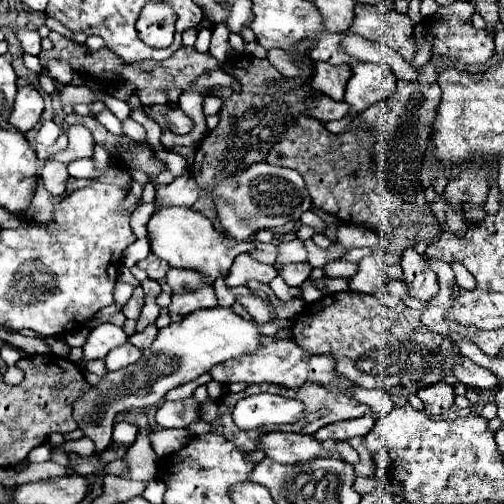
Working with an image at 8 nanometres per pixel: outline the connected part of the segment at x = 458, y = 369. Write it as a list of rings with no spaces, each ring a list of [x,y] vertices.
[[[463,357],[463,359],[459,361],[459,365],[455,365],[453,375],[457,377],[459,383],[469,385],[469,387],[473,387],[473,389],[491,389],[491,387],[495,387],[495,385],[499,383],[499,379],[497,379],[497,375],[495,375],[493,371],[475,365],[475,363],[473,363],[471,359],[467,359],[467,357]]]

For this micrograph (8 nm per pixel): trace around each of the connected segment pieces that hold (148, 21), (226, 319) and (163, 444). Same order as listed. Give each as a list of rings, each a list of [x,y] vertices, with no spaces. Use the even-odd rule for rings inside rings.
[[[149,1],[137,21],[139,37],[151,47],[168,47],[173,42],[175,11],[165,1]]]
[[[233,307],[201,309],[177,323],[159,329],[153,345],[143,351],[141,359],[121,371],[109,371],[101,383],[97,383],[85,397],[75,401],[75,421],[85,431],[85,437],[95,441],[97,451],[103,451],[111,443],[113,419],[119,411],[147,409],[157,405],[165,393],[173,387],[185,385],[203,373],[209,373],[215,365],[251,355],[259,351],[263,333],[253,319],[245,319]]]
[[[161,429],[155,433],[149,433],[149,437],[151,437],[153,451],[159,457],[167,457],[183,449],[183,445],[187,445],[187,441],[191,441],[191,437],[195,435],[189,429]]]

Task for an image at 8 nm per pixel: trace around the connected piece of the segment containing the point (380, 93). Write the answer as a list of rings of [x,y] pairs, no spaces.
[[[355,63],[353,77],[345,89],[345,101],[351,105],[351,113],[361,113],[377,101],[389,99],[395,91],[395,81],[395,75],[385,65]]]

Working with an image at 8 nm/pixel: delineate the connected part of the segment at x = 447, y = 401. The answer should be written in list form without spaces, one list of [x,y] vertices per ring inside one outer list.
[[[439,381],[431,387],[425,387],[425,389],[419,389],[417,391],[417,397],[425,403],[425,411],[429,415],[443,415],[451,409],[453,405],[453,399],[455,399],[455,391],[451,385]]]

